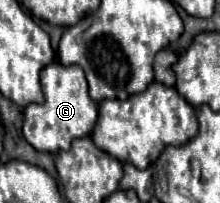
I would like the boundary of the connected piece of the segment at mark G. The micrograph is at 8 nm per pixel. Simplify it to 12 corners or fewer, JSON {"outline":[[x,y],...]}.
{"outline":[[79,65],[41,73],[45,101],[27,105],[23,137],[59,153],[97,123]]}

